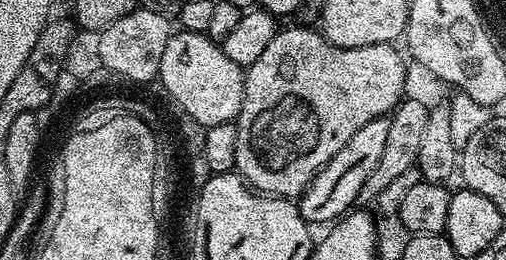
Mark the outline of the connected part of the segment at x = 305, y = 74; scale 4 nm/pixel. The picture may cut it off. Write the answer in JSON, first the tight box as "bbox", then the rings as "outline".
{"bbox":[234,27,407,200],"outline":[[[287,27],[276,30],[273,41],[261,52],[261,57],[253,61],[253,65],[246,68],[243,76],[243,100],[239,110],[239,118],[234,125],[237,129],[237,157],[235,158],[235,171],[242,175],[244,180],[254,190],[265,195],[278,195],[280,199],[294,200],[311,186],[317,172],[325,166],[333,156],[361,129],[361,125],[369,125],[369,121],[390,116],[391,112],[399,106],[404,98],[407,63],[399,56],[398,46],[389,43],[377,45],[361,45],[360,47],[338,47],[330,43],[323,36],[322,30],[311,27]]]}

